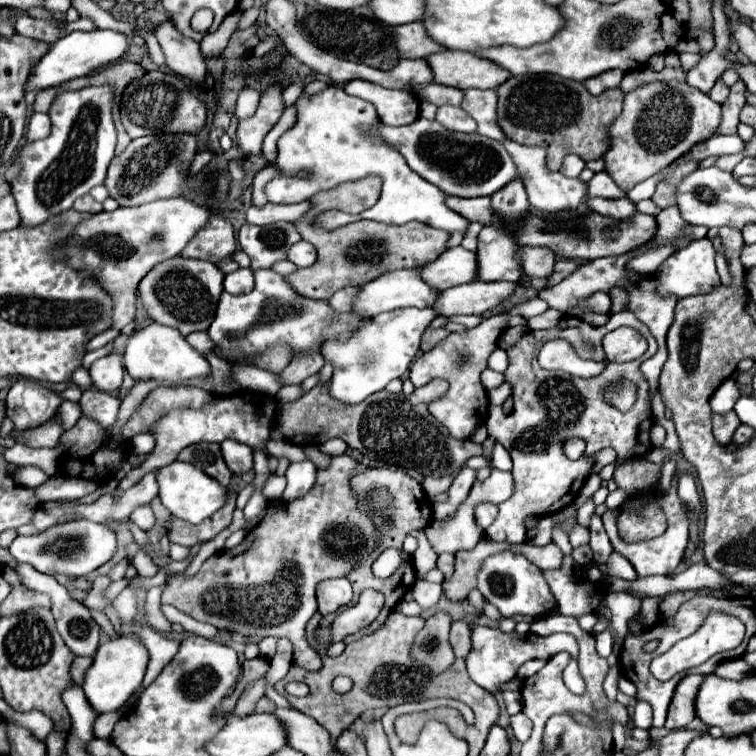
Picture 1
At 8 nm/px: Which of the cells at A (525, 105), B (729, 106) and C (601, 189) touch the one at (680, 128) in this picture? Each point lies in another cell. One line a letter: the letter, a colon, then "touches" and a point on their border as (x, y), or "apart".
A: touches (611, 124)
B: touches (721, 119)
C: touches (614, 181)

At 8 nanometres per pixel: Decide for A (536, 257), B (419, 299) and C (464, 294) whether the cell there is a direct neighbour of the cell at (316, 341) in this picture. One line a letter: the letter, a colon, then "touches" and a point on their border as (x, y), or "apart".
A: apart
B: touches (357, 314)
C: apart

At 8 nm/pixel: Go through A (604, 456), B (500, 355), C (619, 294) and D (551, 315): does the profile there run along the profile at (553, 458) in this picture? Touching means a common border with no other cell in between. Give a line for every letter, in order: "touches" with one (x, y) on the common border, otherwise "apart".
A: touches (601, 450)
B: touches (508, 362)
C: touches (617, 312)
D: touches (548, 328)

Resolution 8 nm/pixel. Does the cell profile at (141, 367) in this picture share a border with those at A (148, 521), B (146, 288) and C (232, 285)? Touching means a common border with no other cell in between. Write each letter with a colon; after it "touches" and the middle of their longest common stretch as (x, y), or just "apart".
A: apart
B: touches (168, 326)
C: apart

